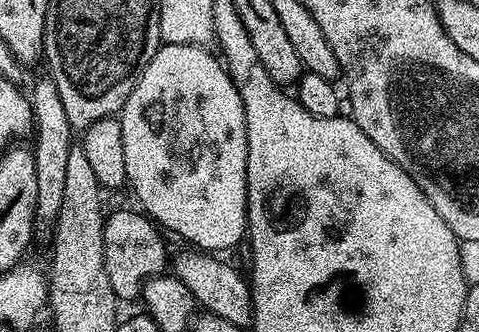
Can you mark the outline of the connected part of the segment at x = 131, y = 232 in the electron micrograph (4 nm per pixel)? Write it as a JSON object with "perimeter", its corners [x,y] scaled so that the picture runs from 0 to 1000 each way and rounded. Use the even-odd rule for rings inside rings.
{"perimeter":[[[286,627],[280,630],[246,630],[240,642],[223,639],[217,654],[217,696],[213,699],[217,708],[217,804],[225,816],[225,852],[234,852],[234,877],[244,889],[248,910],[255,913],[263,913],[263,907],[286,910],[290,898],[294,898],[301,852],[309,840],[317,840],[319,834],[328,834],[349,819],[351,810],[351,774],[347,786],[347,726],[338,717],[338,711],[342,711],[340,693],[332,687],[332,681],[324,675],[303,639],[290,636]]]}

